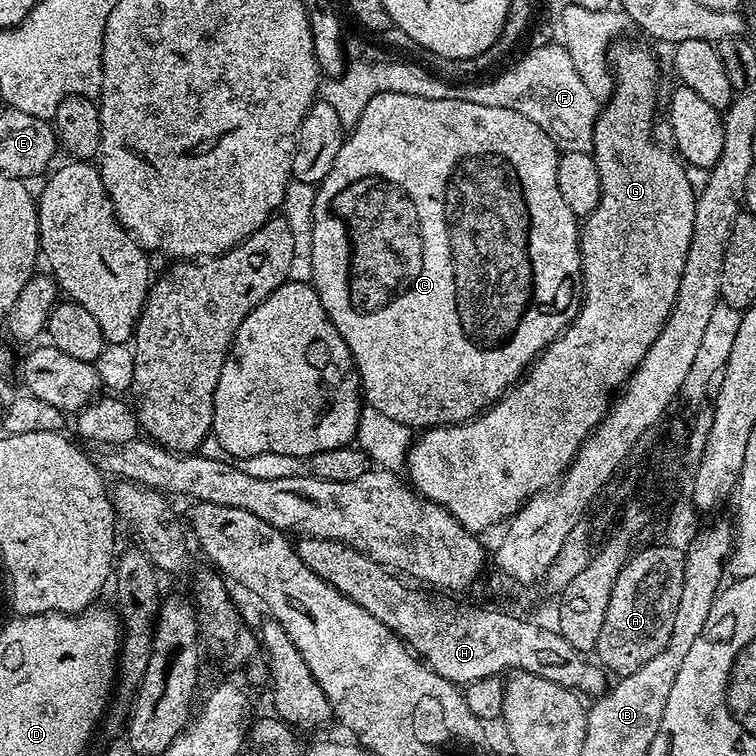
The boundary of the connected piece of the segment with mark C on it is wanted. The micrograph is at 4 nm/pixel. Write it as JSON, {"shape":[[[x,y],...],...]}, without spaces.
{"shape":[[[378,94],[366,102],[366,110],[362,110],[362,118],[358,118],[358,126],[347,133],[342,150],[338,150],[338,158],[334,158],[334,166],[330,174],[316,188],[314,198],[314,230],[312,231],[312,257],[314,258],[314,274],[312,287],[315,288],[330,322],[342,334],[346,346],[356,363],[356,373],[360,375],[360,387],[367,407],[378,410],[378,414],[386,414],[386,418],[394,418],[394,422],[402,422],[402,426],[413,430],[430,428],[446,428],[450,424],[465,424],[475,420],[481,412],[492,407],[501,396],[513,387],[527,373],[531,363],[572,323],[582,303],[584,287],[584,271],[580,265],[580,230],[577,216],[566,206],[561,192],[558,190],[558,162],[561,151],[554,146],[550,134],[538,126],[526,114],[518,114],[514,110],[502,110],[502,106],[478,106],[478,102],[458,102],[454,98],[418,98],[414,94]]]}

